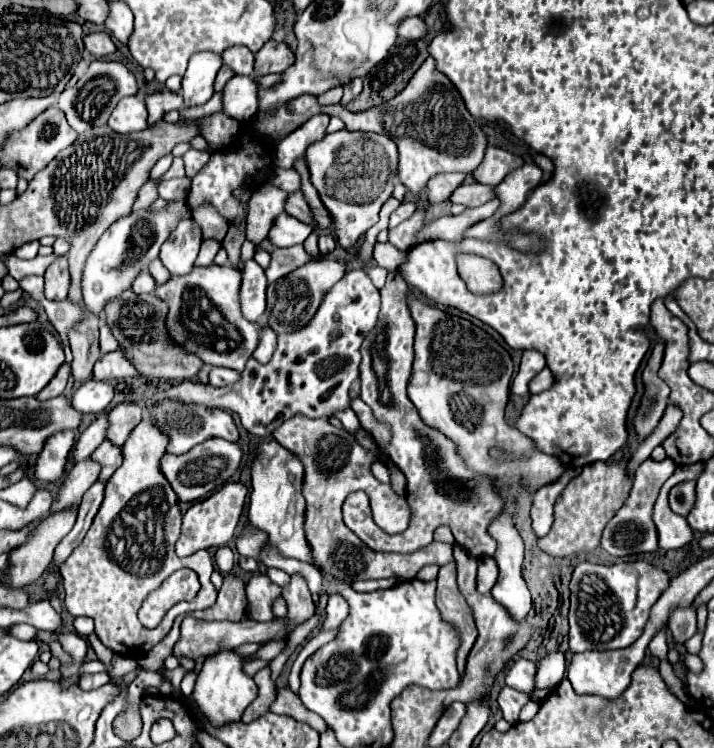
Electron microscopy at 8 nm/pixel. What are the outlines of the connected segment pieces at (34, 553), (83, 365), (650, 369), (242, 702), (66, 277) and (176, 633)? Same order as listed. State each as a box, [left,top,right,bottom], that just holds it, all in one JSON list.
[[6,508,78,588],[70,316,102,386],[634,340,670,440],[192,648,258,724],[44,256,70,300],[138,616,184,675]]

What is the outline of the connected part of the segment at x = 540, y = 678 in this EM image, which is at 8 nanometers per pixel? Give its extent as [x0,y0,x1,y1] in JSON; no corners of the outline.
[534,652,566,690]

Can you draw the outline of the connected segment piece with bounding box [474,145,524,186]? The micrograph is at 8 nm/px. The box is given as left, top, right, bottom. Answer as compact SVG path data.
M488 145L484 160L480 166L474 170L474 178L480 184L490 184L490 186L498 186L512 170L520 168L524 164L524 160L516 154Z

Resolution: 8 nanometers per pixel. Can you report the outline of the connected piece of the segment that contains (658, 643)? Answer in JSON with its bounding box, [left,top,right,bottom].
[650,626,668,658]

